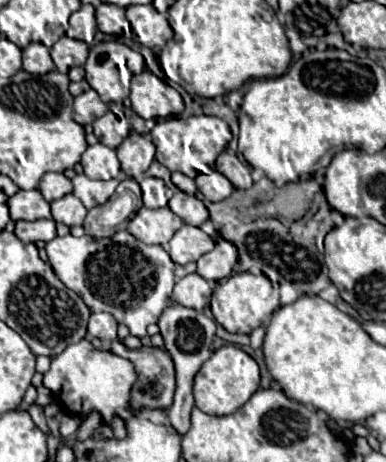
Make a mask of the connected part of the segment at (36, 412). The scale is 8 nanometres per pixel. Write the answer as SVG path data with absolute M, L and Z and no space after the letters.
M32 403L32 405L28 407L28 413L30 413L30 417L34 419L34 423L48 435L48 427L46 427L46 421L44 421L44 407L40 407L38 403Z

